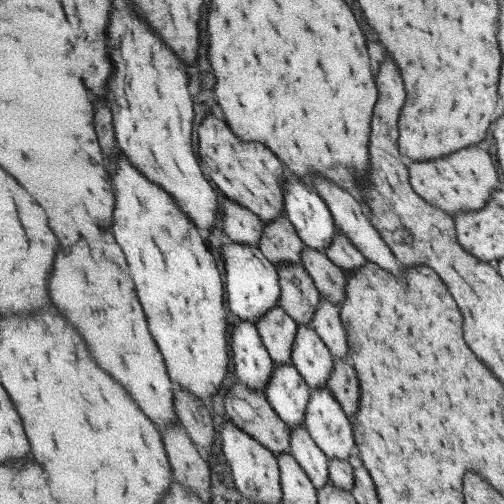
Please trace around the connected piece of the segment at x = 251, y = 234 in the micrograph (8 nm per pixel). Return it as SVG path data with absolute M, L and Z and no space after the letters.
M224 199L224 232L232 242L259 246L263 233L263 222L246 207L235 200Z

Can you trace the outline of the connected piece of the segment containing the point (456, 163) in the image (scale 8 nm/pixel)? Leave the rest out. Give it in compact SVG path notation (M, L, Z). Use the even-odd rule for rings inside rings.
M478 146L462 148L460 152L454 152L450 156L436 158L430 162L410 164L409 181L418 196L422 196L432 206L453 216L457 212L484 208L491 199L493 190L501 187L490 154Z

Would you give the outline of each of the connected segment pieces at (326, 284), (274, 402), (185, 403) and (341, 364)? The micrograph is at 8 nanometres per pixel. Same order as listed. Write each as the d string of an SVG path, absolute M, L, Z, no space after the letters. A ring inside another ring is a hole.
M305 246L300 260L321 294L321 298L331 300L334 304L341 306L345 299L347 277L339 266L326 257L326 251L320 252L315 248Z
M291 362L275 364L273 375L264 390L270 406L290 430L303 424L311 391Z
M174 384L173 403L180 424L188 433L192 444L196 445L201 456L208 462L212 457L212 443L216 436L210 407L179 384Z
M348 357L334 358L334 360L335 365L326 387L340 403L344 414L353 420L360 402L356 370Z

